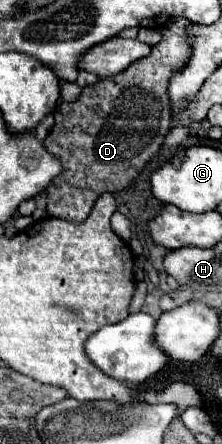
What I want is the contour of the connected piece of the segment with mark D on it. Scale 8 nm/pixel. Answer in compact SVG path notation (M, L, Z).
M184 17L170 19L166 23L166 27L162 29L162 41L152 47L148 57L134 61L126 71L122 71L118 75L104 77L96 85L84 87L78 101L74 101L74 103L62 101L56 107L54 127L50 129L48 137L44 139L46 151L52 153L62 165L62 173L46 189L48 213L52 217L82 223L88 217L98 195L102 195L106 191L116 193L116 191L126 189L138 177L138 173L144 169L146 161L150 161L160 151L164 137L172 129L168 79L174 71L178 71L182 67L182 63L188 59L188 51L190 51L190 43L186 41L186 35L184 35L184 31L188 29L188 23L190 21L186 21Z

